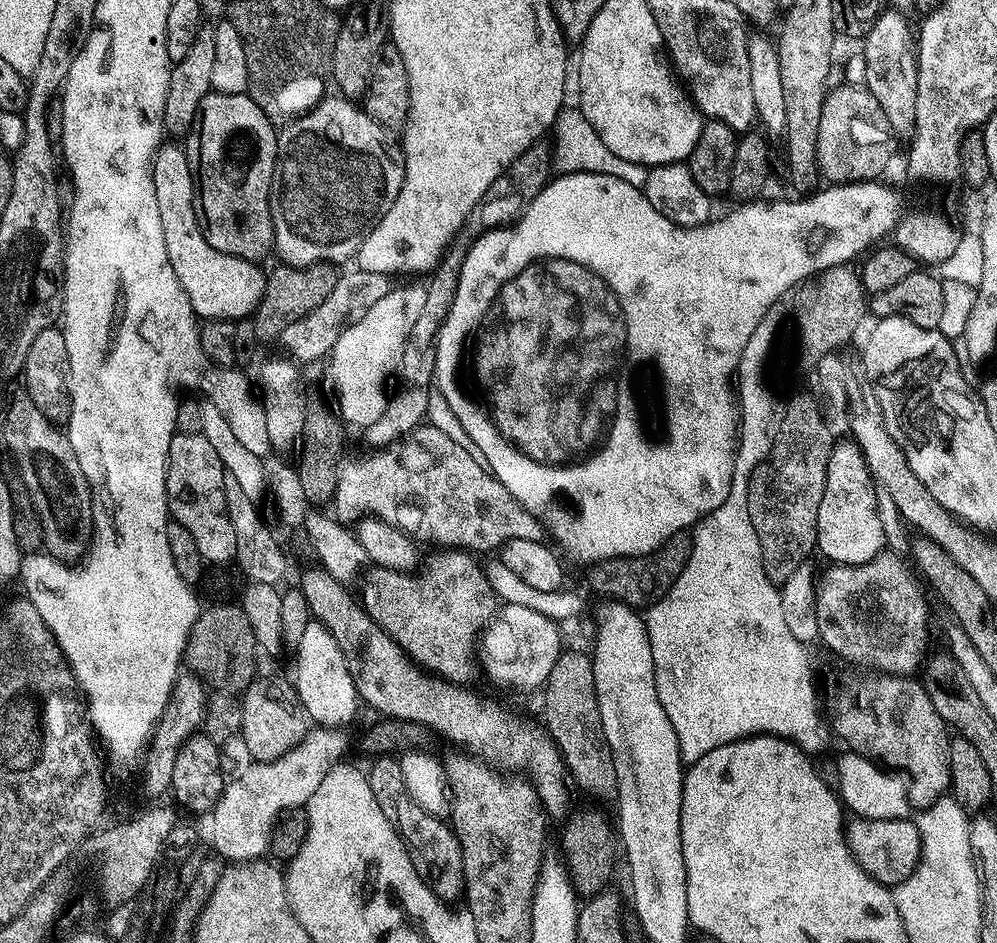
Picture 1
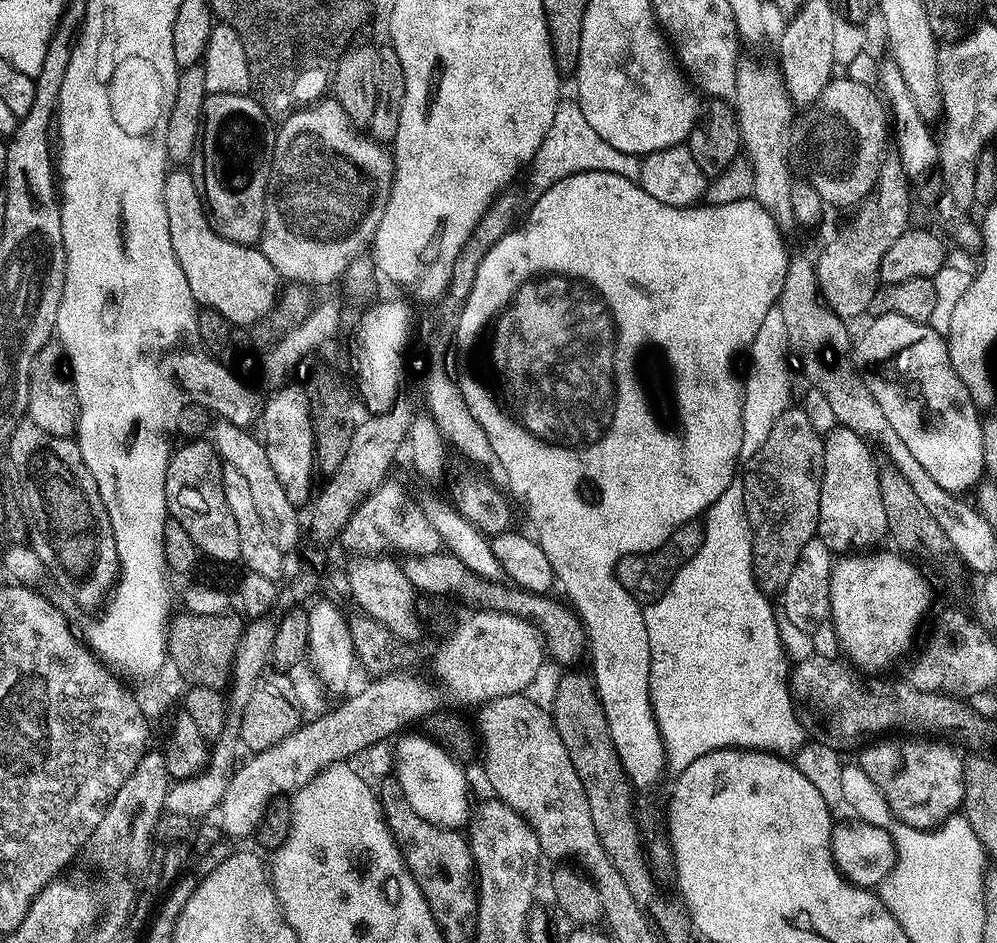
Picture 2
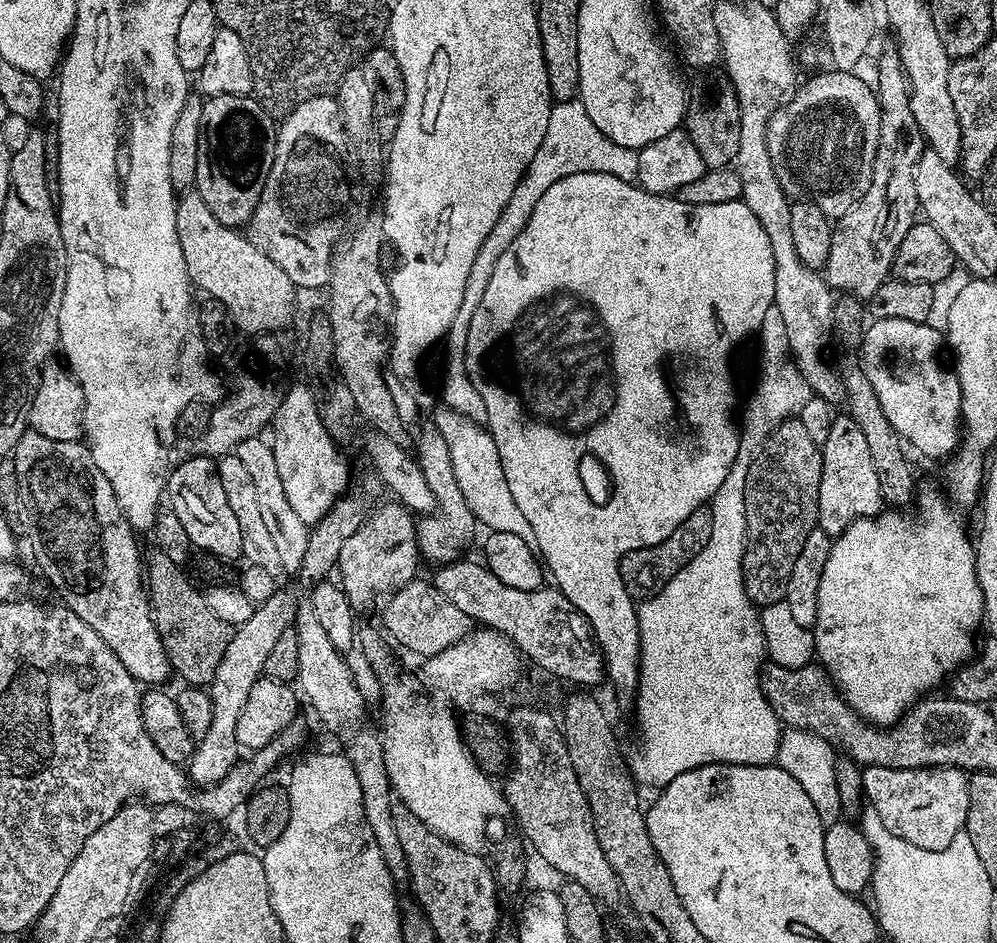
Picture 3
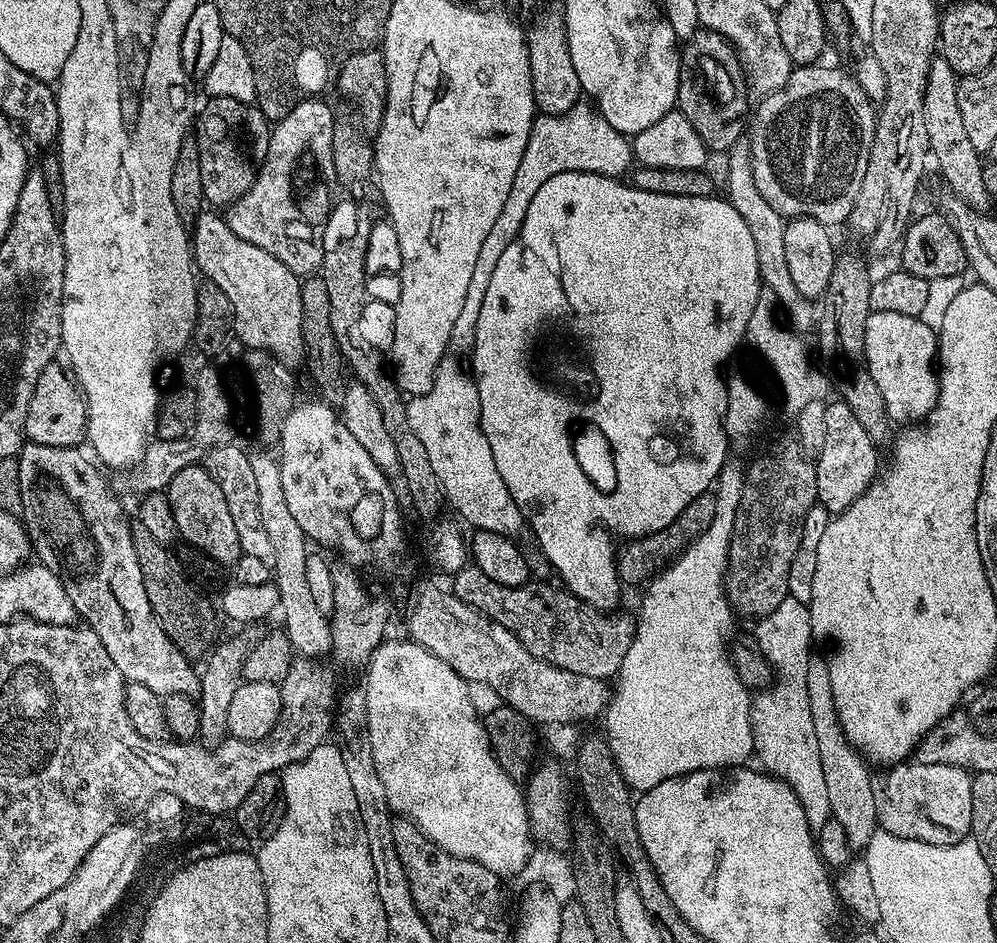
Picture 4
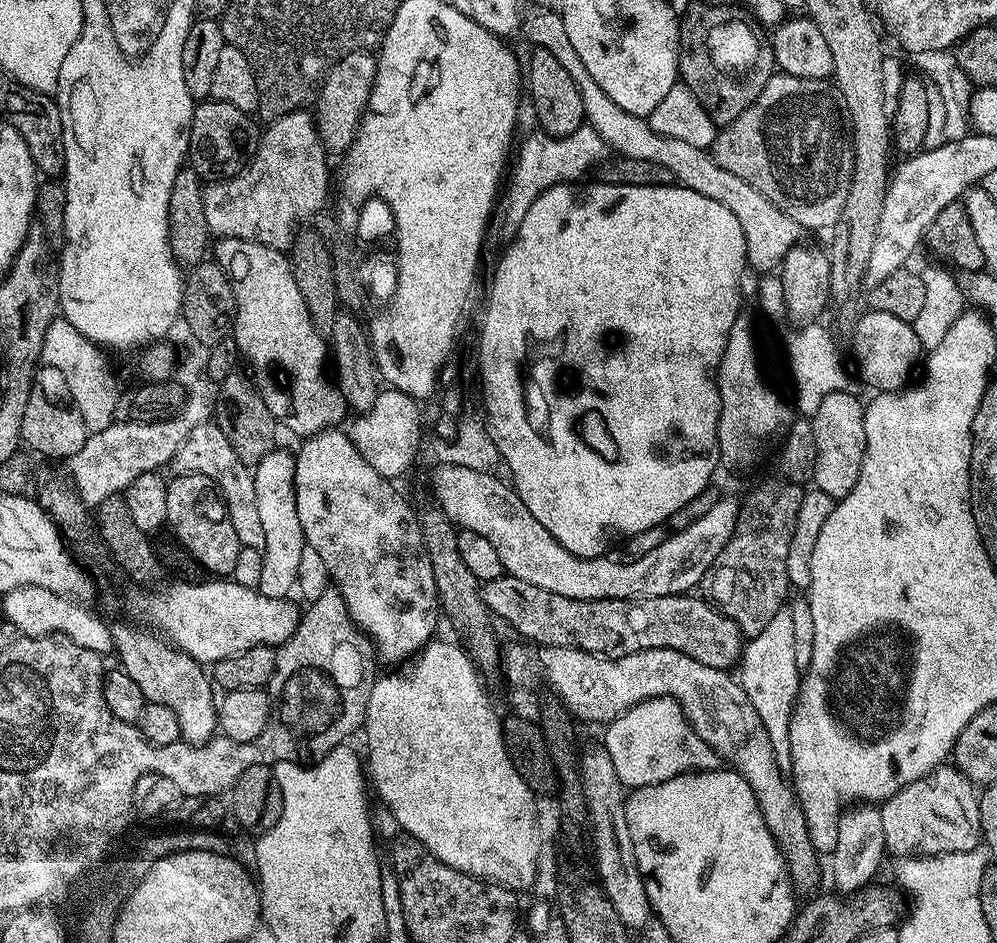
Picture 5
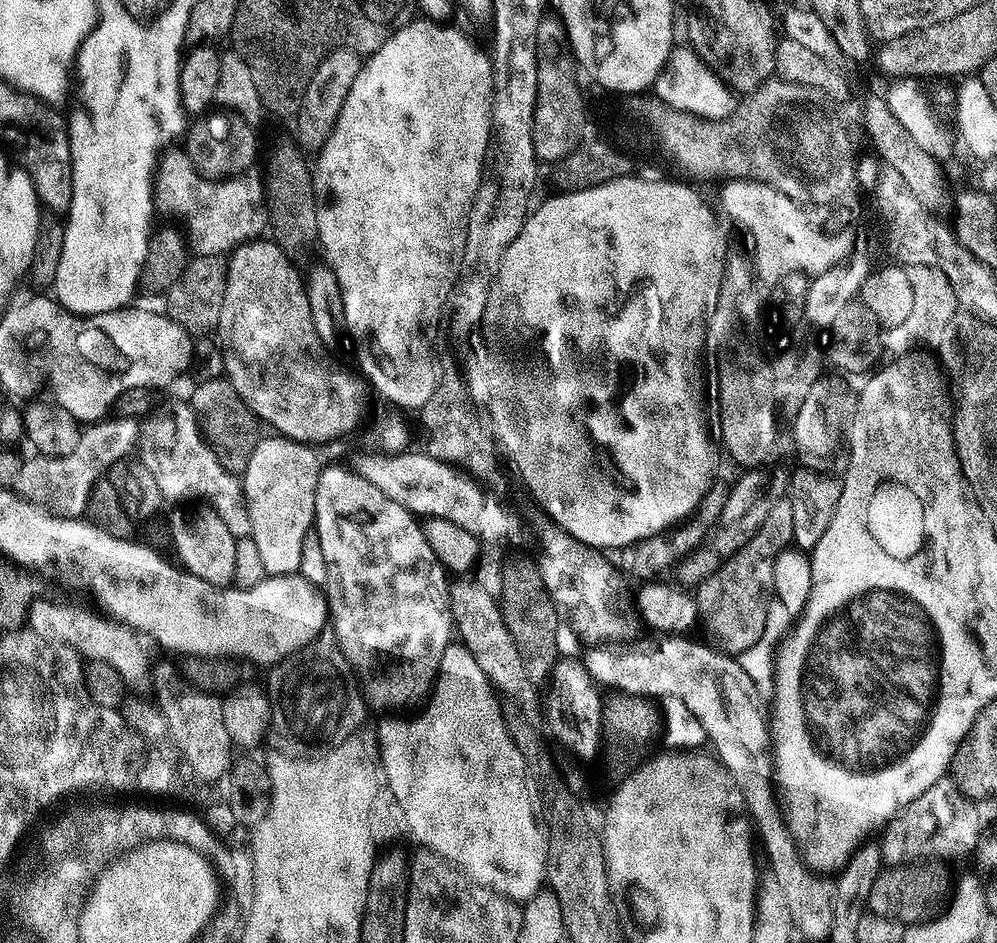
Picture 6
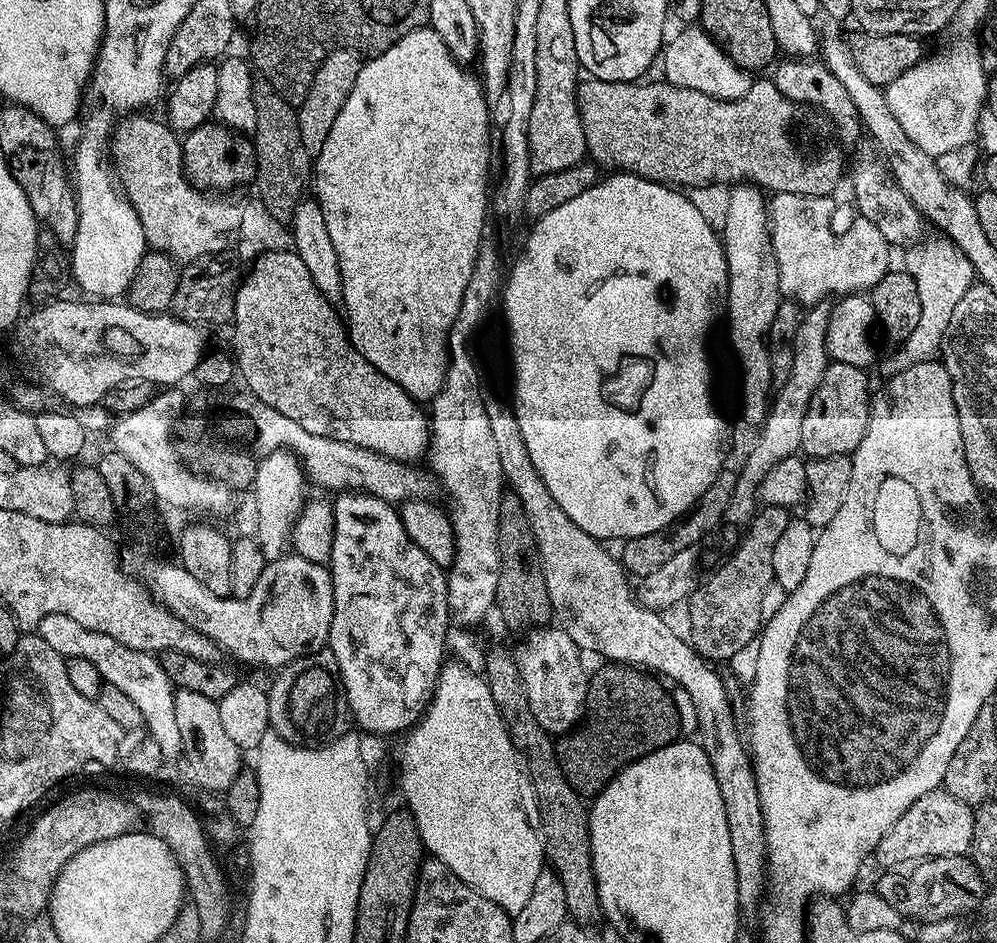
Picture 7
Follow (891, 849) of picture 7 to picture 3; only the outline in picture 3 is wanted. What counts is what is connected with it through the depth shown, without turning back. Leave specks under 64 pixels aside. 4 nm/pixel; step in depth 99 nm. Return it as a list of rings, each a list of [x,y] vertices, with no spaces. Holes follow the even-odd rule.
[[[873,764],[863,769],[863,795],[872,803],[871,811],[885,832],[923,848],[944,848],[957,832],[965,831],[968,806],[968,779],[963,771],[951,766],[932,768],[891,768]]]

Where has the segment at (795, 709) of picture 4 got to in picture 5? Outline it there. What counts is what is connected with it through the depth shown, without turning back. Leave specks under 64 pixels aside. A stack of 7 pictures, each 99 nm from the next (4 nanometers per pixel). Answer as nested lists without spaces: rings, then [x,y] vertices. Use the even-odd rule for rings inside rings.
[[[781,610],[778,614],[770,620],[769,625],[766,626],[765,630],[759,632],[756,637],[753,637],[749,643],[745,645],[745,652],[741,656],[740,671],[742,670],[741,676],[738,676],[740,683],[743,686],[744,692],[747,694],[747,697],[750,698],[751,705],[754,706],[754,710],[758,713],[758,718],[762,719],[762,724],[766,728],[766,734],[769,735],[771,740],[771,745],[774,746],[774,752],[777,762],[779,762],[782,768],[789,767],[791,765],[791,752],[789,750],[789,730],[792,718],[792,711],[795,708],[796,696],[799,692],[800,682],[802,679],[802,674],[800,669],[798,670],[798,664],[800,665],[800,656],[798,654],[798,644],[797,639],[794,638],[794,622],[792,618],[791,611]]]

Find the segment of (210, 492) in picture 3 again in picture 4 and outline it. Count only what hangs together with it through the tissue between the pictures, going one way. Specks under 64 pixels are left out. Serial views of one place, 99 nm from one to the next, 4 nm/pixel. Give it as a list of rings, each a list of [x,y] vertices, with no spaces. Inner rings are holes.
[[[199,463],[192,464],[186,470],[182,470],[172,479],[166,489],[166,495],[172,509],[174,518],[178,522],[180,536],[183,537],[191,547],[200,548],[209,558],[221,566],[235,566],[238,558],[242,555],[240,551],[240,539],[238,530],[234,526],[234,518],[230,514],[230,506],[226,506],[226,494],[222,494],[222,486],[212,477],[209,472]]]

